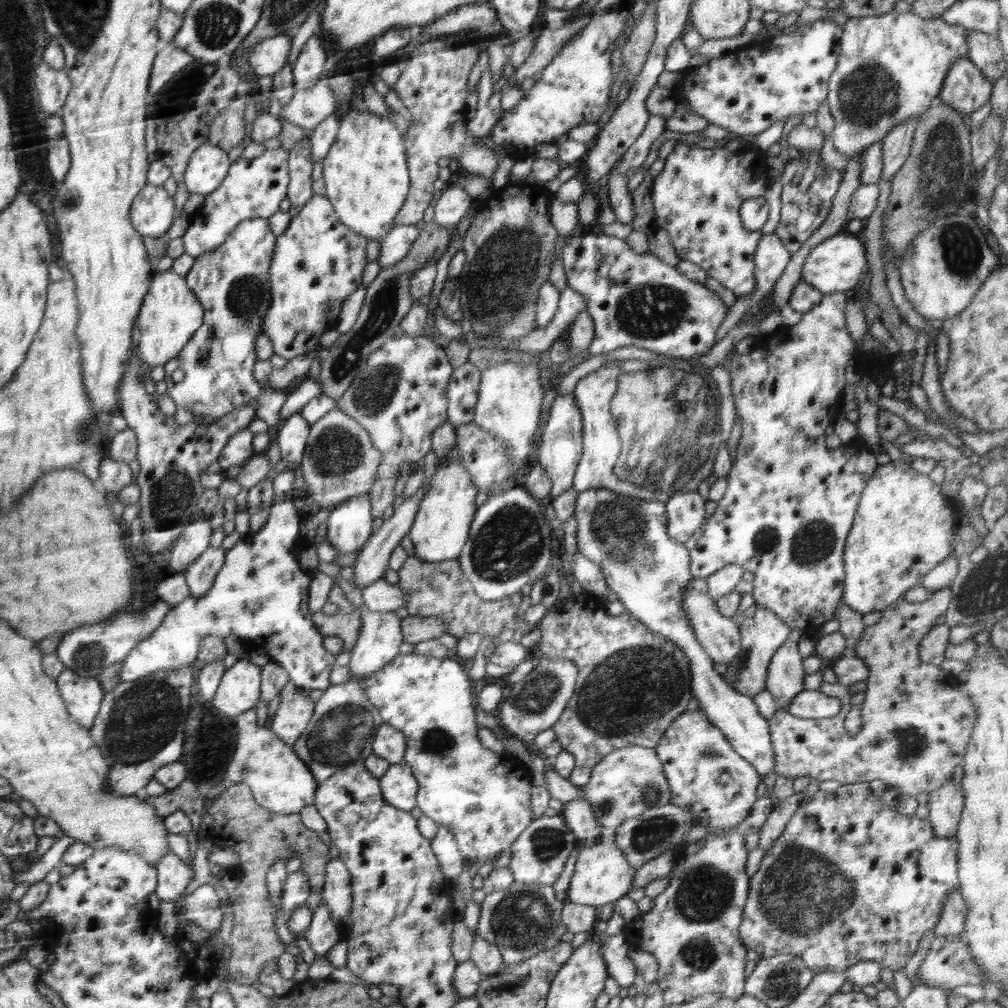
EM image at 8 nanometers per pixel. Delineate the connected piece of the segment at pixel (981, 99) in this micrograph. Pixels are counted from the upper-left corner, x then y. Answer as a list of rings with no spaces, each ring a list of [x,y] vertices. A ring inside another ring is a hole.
[[[969,59],[958,60],[944,78],[938,101],[962,114],[972,114],[991,100],[992,90],[991,82]]]

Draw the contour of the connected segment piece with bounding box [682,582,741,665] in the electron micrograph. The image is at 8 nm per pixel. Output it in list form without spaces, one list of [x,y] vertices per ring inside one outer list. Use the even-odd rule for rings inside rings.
[[[692,582],[688,583],[686,589],[684,592],[684,601],[682,601],[682,610],[686,612],[686,620],[688,620],[689,626],[693,628],[697,641],[713,662],[730,664],[741,649],[739,627],[733,618],[722,617],[718,613],[718,608],[714,601],[707,595],[700,594],[700,592],[693,589]]]

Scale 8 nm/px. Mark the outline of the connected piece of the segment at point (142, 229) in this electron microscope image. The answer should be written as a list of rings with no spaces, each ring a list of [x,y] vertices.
[[[147,184],[130,209],[132,226],[144,236],[162,236],[179,216],[175,202],[163,186]]]

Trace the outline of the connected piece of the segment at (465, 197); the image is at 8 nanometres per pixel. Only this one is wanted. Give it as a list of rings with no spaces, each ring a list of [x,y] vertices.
[[[452,184],[443,190],[442,196],[434,207],[433,221],[440,226],[456,225],[464,218],[471,206],[473,198],[462,188],[461,184]]]

